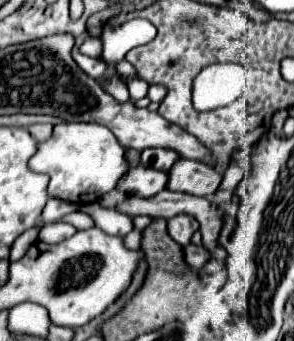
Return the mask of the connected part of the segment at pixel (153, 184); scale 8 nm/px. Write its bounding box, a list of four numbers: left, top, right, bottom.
[117,166,167,198]

